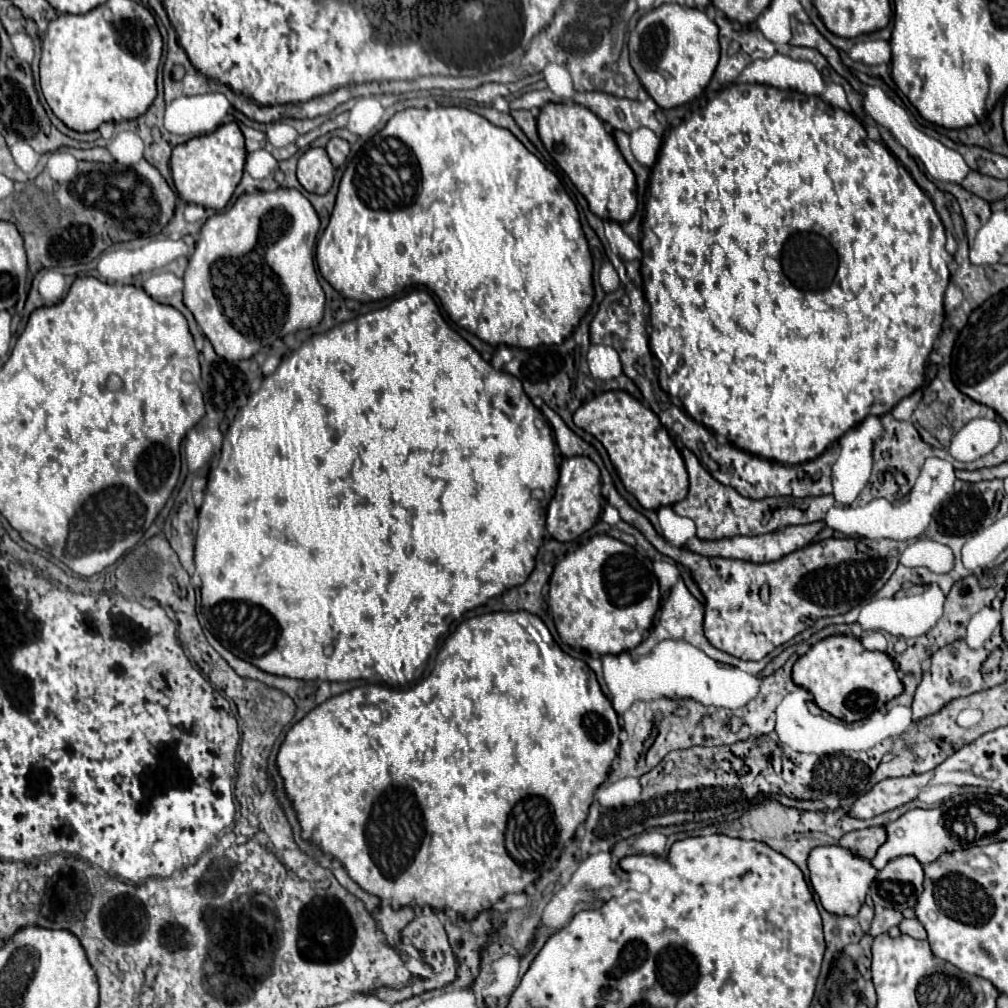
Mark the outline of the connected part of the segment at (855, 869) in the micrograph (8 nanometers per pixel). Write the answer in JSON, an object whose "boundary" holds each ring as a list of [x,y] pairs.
{"boundary":[[[840,845],[830,847],[814,847],[808,855],[808,871],[810,871],[810,885],[814,893],[818,895],[822,907],[836,915],[850,915],[854,917],[864,903],[864,897],[870,889],[870,883],[876,877],[876,869],[870,865],[870,861],[862,861],[860,857],[854,857],[852,853],[846,853]]]}

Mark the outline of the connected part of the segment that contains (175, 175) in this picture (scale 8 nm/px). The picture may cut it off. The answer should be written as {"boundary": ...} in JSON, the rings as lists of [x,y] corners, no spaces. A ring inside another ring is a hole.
{"boundary":[[[226,123],[226,125],[220,125],[214,133],[192,137],[190,141],[174,147],[170,157],[172,181],[178,195],[184,201],[220,211],[226,207],[236,185],[242,179],[244,161],[246,161],[244,135],[236,123]]]}

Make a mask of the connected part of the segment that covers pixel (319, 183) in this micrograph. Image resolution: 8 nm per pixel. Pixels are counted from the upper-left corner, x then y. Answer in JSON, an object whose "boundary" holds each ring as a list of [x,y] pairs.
{"boundary":[[[310,147],[298,159],[298,181],[308,193],[324,195],[334,181],[334,167],[324,147]]]}

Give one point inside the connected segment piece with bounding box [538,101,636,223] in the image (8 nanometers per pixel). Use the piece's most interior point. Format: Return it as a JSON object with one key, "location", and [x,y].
{"location":[581,147]}

